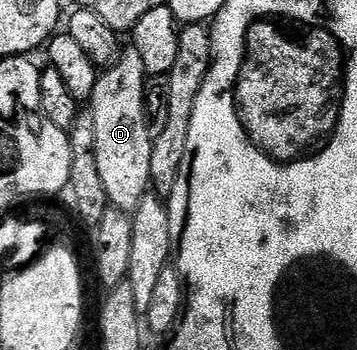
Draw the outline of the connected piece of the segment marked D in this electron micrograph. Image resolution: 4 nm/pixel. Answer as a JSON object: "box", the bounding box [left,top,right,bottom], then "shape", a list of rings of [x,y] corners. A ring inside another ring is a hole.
{"box":[90,46,152,214],"shape":[[[128,46],[119,53],[116,63],[97,79],[90,101],[90,111],[94,114],[98,175],[102,178],[102,186],[106,186],[109,205],[129,214],[138,210],[142,198],[149,195],[152,183],[152,139],[144,113],[145,87],[146,73],[142,58],[138,58],[136,48]]]}

